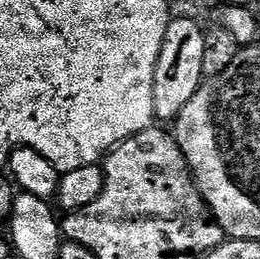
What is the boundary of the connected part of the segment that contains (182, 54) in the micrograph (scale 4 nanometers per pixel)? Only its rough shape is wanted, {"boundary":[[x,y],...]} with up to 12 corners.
{"boundary":[[171,17],[152,84],[170,124],[202,87],[206,30]]}

